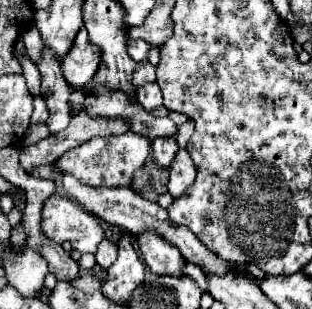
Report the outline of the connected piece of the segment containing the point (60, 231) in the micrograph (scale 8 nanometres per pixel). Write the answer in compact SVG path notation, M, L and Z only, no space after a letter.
M54 193L42 205L42 233L54 243L72 243L78 253L96 253L98 243L104 239L104 227L98 217L80 209L76 201L66 195Z

